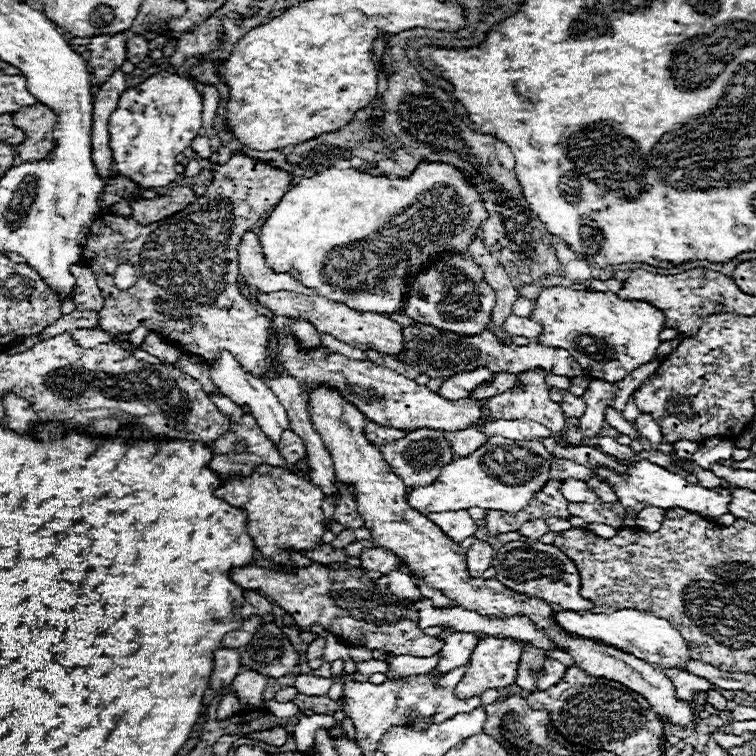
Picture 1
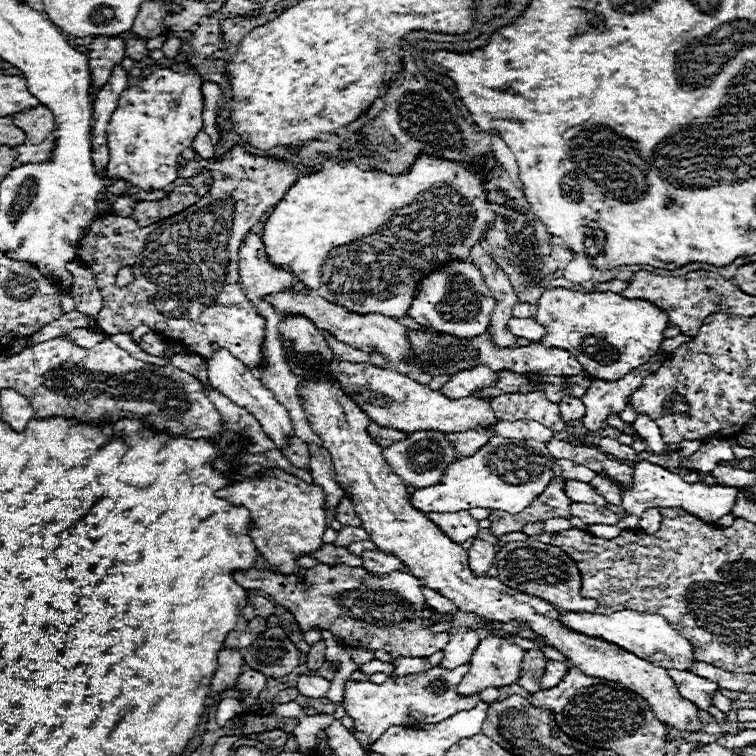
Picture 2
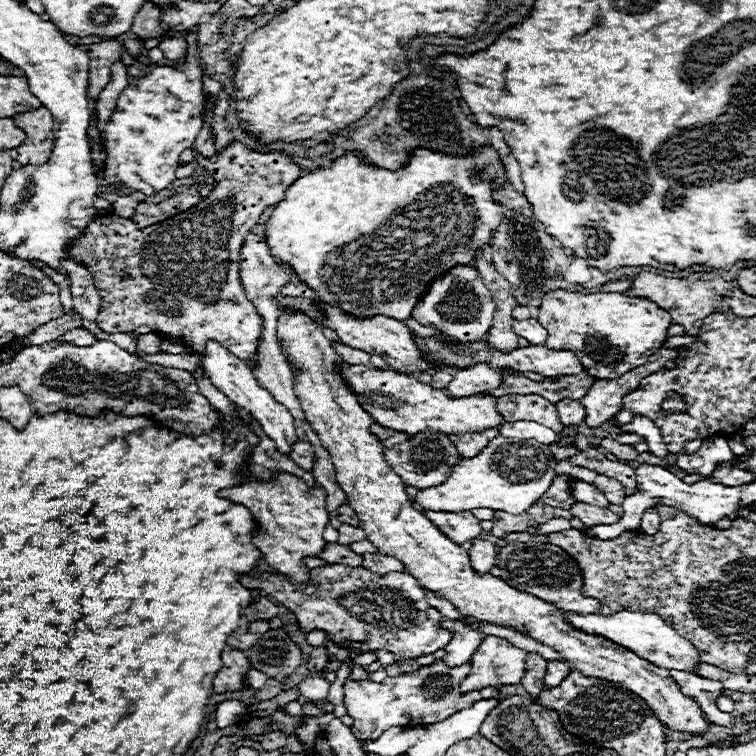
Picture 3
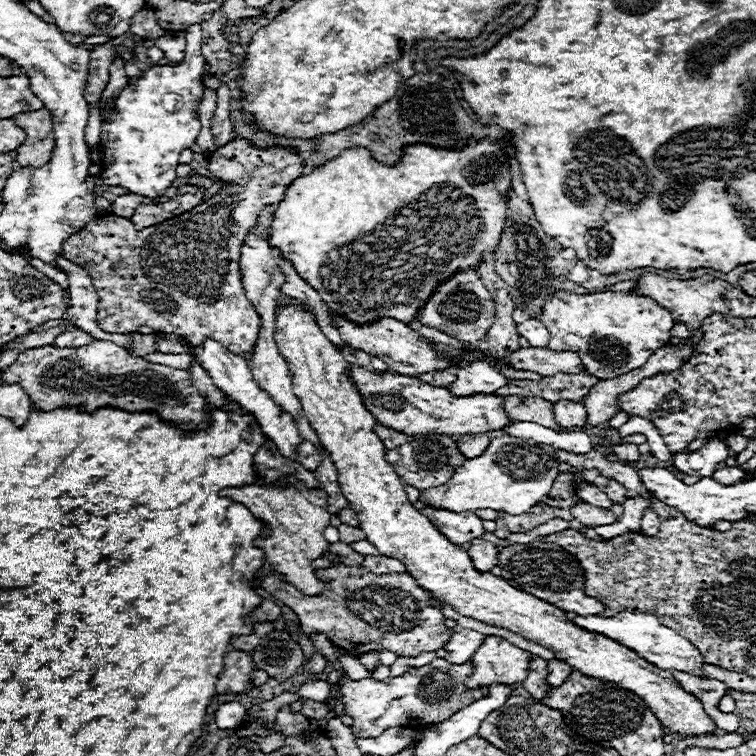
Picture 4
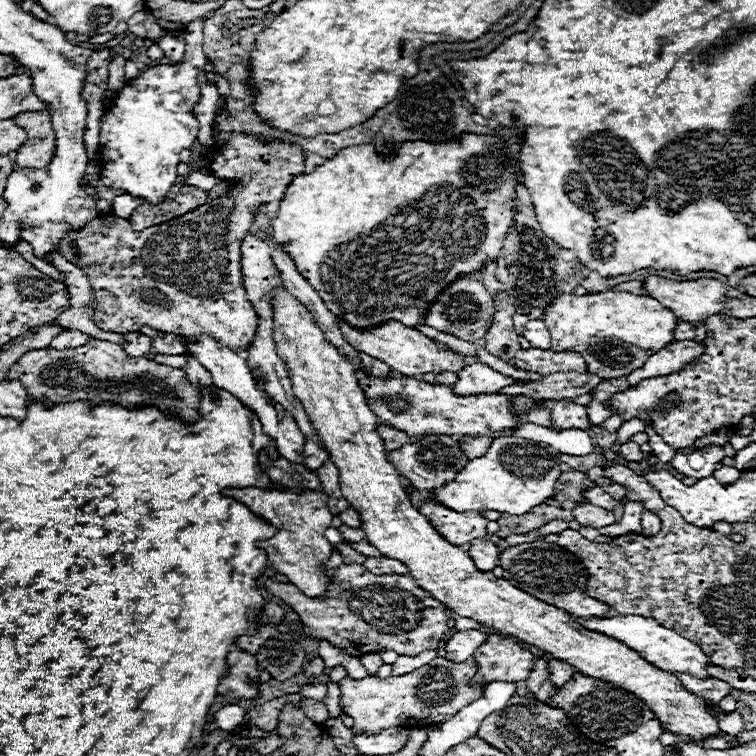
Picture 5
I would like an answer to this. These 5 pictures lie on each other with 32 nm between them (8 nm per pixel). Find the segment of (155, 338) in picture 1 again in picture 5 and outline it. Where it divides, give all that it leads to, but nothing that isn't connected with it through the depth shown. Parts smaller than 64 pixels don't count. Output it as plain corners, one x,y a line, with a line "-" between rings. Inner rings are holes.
142,332
124,334
122,348
128,356
146,356
150,352
150,346
152,346
152,338
142,334

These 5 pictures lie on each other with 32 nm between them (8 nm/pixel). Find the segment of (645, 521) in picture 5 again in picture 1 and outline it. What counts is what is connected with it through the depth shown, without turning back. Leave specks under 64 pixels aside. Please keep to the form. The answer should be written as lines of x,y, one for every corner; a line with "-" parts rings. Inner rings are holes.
644,508
640,514
638,514
638,528
642,528
644,532
656,532
660,528
664,520
664,512
662,508

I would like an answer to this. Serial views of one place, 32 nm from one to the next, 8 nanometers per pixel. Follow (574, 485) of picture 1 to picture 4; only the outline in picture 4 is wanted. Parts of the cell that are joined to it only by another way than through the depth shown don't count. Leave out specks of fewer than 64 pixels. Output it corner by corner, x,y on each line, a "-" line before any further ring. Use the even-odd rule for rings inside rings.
580,486
578,496
580,496
580,500
584,500
588,504
594,504
594,506
600,506
600,508
608,508
610,510
614,506
614,502
608,498
608,494
604,494
596,486

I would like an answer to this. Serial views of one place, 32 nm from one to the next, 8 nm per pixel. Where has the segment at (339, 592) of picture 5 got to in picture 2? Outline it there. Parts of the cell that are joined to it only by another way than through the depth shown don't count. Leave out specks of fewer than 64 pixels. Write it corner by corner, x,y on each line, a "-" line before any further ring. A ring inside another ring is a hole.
318,564
304,570
304,582
298,582
294,576
256,570
234,574
238,584
246,590
262,590
270,594
280,606
290,610
298,626
308,632
314,628
328,630
336,642
348,648
364,650
388,650
394,658
398,656
432,656
442,650
450,640
448,632
430,632
430,626
424,626
424,606
426,598
422,586
408,572
392,572
384,576
372,576
366,568
350,568
344,564

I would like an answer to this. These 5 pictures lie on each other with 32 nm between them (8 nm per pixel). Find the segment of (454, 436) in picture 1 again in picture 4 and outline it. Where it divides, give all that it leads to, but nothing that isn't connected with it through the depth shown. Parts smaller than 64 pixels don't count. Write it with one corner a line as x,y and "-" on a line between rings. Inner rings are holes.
470,434
456,436
456,444
458,444
458,448
460,448
462,454
468,456
468,458
476,458
476,456
480,456
480,454
488,448
490,440
492,440
490,436
470,436

